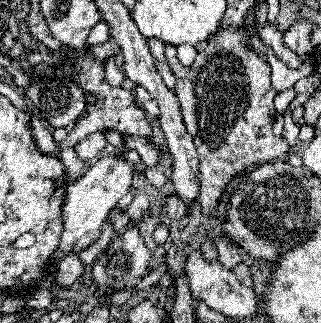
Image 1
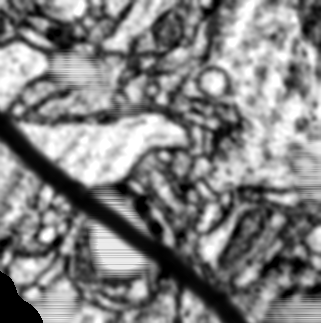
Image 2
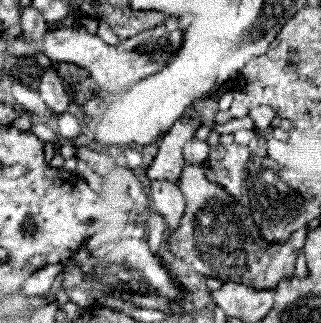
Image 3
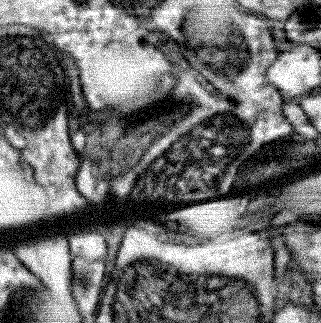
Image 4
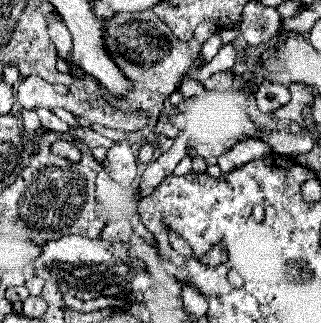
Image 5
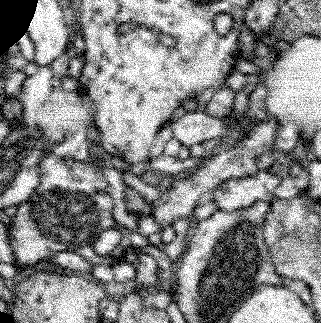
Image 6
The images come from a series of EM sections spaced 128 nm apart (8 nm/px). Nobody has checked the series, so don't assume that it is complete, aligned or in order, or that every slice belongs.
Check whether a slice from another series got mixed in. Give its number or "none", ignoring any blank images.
4

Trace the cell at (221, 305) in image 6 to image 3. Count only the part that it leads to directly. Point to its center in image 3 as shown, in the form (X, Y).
(116, 67)

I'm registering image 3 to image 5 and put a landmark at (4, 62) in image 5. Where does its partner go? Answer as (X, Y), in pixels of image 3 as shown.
(280, 113)

